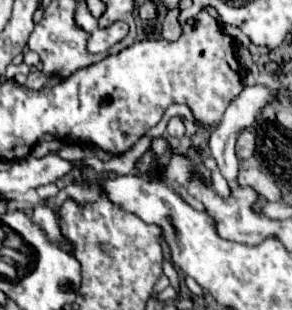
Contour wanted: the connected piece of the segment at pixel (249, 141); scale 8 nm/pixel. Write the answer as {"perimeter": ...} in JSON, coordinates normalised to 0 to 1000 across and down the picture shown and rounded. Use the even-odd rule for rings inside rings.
{"perimeter":[[[836,419],[808,458],[815,510],[856,510],[870,497],[870,477],[877,477],[877,439],[856,419]]]}

